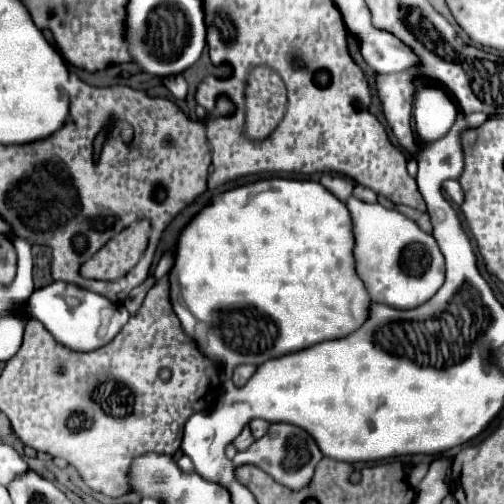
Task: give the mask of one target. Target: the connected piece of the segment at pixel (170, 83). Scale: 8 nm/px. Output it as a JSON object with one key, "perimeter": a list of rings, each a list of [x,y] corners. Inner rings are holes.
{"perimeter":[[[181,75],[167,77],[165,79],[165,87],[171,91],[171,95],[175,99],[185,99],[185,95],[187,95],[187,83],[185,83],[185,79]]]}

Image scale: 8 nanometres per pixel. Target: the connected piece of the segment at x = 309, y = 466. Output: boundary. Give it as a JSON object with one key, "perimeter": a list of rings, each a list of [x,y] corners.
{"perimeter":[[[275,423],[275,425],[271,425],[271,429],[265,437],[255,441],[247,451],[237,453],[233,463],[235,465],[253,463],[253,465],[261,467],[265,473],[269,473],[277,483],[281,483],[293,491],[299,491],[311,483],[313,471],[315,471],[317,463],[321,461],[321,457],[323,455],[319,451],[317,443],[313,441],[313,437],[309,437],[309,433],[305,433],[303,429],[299,429],[295,425]]]}

